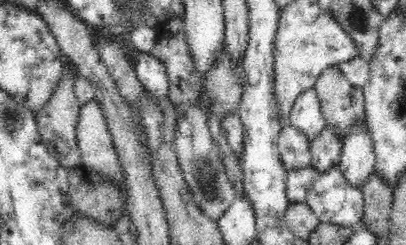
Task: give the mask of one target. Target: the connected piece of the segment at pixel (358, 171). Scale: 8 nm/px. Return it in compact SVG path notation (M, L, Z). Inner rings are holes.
M366 121L356 123L342 138L339 166L348 183L362 188L375 171L376 153Z

